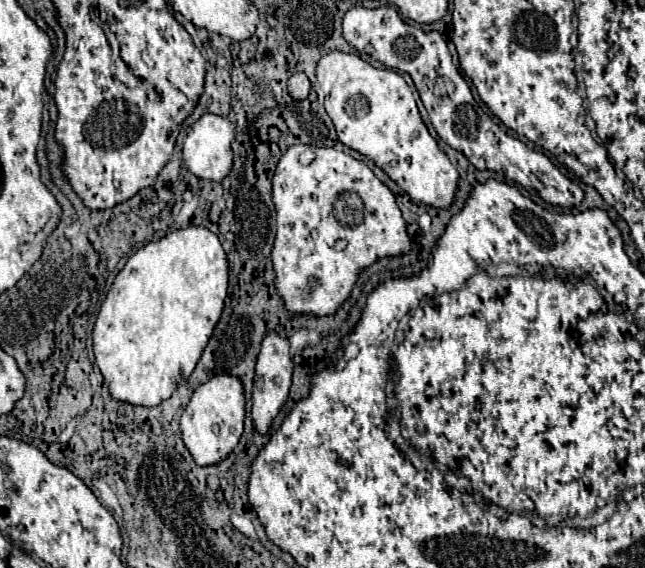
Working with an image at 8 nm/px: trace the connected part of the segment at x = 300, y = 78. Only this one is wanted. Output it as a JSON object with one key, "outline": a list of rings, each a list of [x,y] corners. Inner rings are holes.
{"outline":[[[296,72],[288,80],[288,92],[294,100],[304,100],[310,92],[310,80],[306,78],[304,72]]]}

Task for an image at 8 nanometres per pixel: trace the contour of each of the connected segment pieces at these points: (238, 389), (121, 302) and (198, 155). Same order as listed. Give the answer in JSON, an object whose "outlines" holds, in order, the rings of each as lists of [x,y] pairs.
{"outlines":[[[[232,374],[214,376],[212,380],[198,386],[198,390],[194,390],[190,404],[182,414],[180,430],[182,430],[182,440],[190,450],[192,458],[196,460],[196,464],[200,466],[218,464],[234,450],[234,446],[242,436],[244,414],[246,414],[244,386],[240,378],[234,378]]],[[[188,226],[188,228],[174,230],[174,232],[166,234],[164,238],[160,238],[156,242],[148,242],[144,248],[134,252],[128,258],[126,266],[118,272],[110,292],[106,294],[106,300],[100,306],[100,312],[98,312],[98,318],[94,324],[94,356],[96,356],[96,364],[98,364],[104,380],[110,386],[112,398],[128,402],[128,404],[136,404],[136,406],[158,406],[160,402],[170,398],[172,392],[176,390],[176,384],[186,380],[194,372],[194,368],[196,368],[196,364],[198,364],[198,360],[200,360],[200,356],[202,356],[202,352],[204,352],[204,348],[214,332],[214,326],[218,324],[218,318],[224,310],[226,294],[228,294],[228,258],[226,258],[226,252],[224,252],[218,236],[204,226]]],[[[204,114],[198,122],[194,122],[188,128],[188,134],[184,138],[184,164],[186,168],[204,180],[216,180],[220,182],[232,168],[232,148],[230,144],[234,142],[234,130],[236,126],[224,118],[224,116],[216,116],[216,114]]]]}

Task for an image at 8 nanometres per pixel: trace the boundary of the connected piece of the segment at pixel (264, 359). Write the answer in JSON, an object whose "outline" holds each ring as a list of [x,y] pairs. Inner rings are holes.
{"outline":[[[270,330],[262,340],[262,350],[258,354],[256,376],[254,376],[254,390],[252,390],[252,418],[258,432],[264,434],[268,430],[272,418],[280,412],[282,404],[286,402],[290,382],[292,382],[292,370],[294,370],[294,362],[290,358],[290,340],[284,334]]]}

